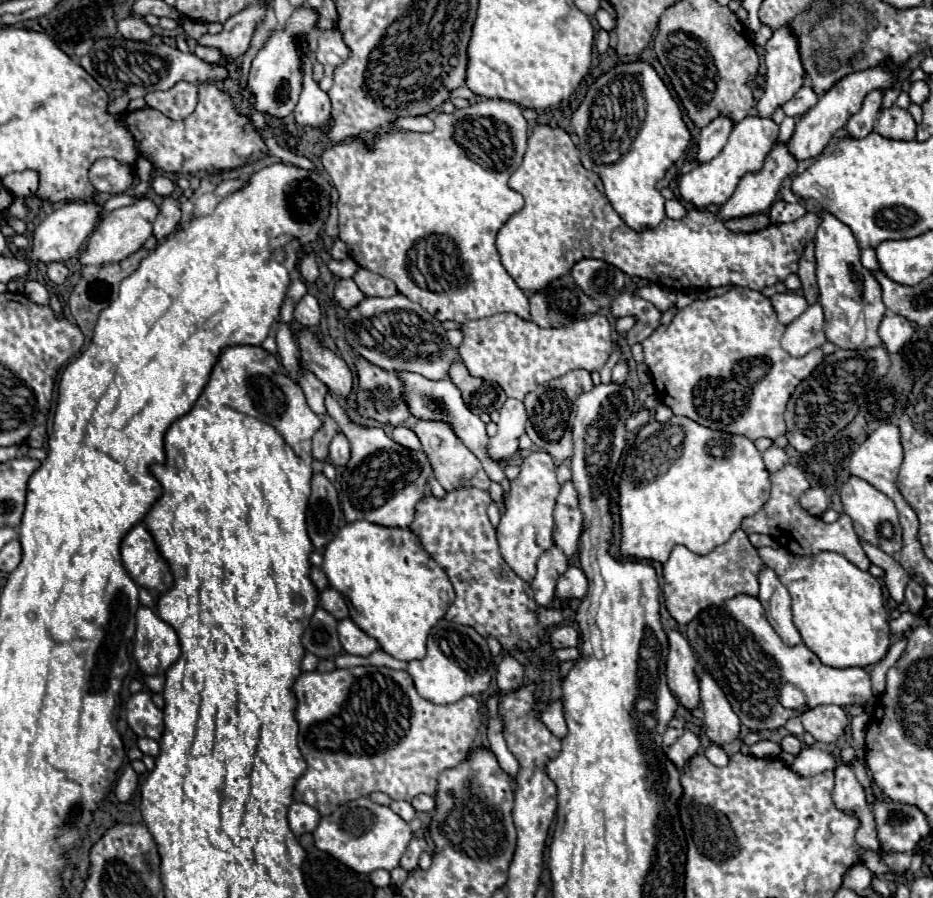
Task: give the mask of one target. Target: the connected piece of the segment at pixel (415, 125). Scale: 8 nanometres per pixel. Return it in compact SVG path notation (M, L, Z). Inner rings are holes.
M403 116L393 122L399 130L411 130L411 132L431 132L433 120L429 116Z

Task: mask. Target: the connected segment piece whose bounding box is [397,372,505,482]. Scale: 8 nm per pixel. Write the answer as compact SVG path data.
M397 372L399 380L403 382L403 400L407 402L407 408L409 412L419 418L419 420L435 420L435 422L447 422L455 436L475 454L479 456L485 472L489 474L489 478L493 482L501 482L505 478L503 474L503 468L501 464L491 464L491 460L487 460L487 432L485 432L485 424L481 422L479 416L471 414L471 410L465 406L463 398L461 398L461 392L459 388L449 380L449 378L443 378L443 380L427 380L425 376L419 376L419 374L413 374L413 372Z

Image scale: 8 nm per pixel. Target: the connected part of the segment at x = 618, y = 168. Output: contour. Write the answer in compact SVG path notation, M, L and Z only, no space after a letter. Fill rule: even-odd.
M631 62L617 64L609 72L601 74L589 86L587 96L573 112L571 124L579 136L583 166L599 174L607 188L607 198L621 220L635 232L655 228L665 218L665 198L655 184L663 180L669 166L685 154L691 142L691 132L683 122L683 112L655 68L647 62ZM629 72L635 72L639 82L633 80ZM637 126L643 126L639 136Z

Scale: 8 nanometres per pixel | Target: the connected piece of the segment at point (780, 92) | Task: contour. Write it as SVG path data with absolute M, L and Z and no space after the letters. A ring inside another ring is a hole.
M781 26L773 32L771 40L765 44L765 64L767 84L761 100L757 102L757 114L769 118L777 106L783 106L787 100L791 100L791 96L795 96L795 92L805 84L805 68L799 54L799 42L791 26Z

